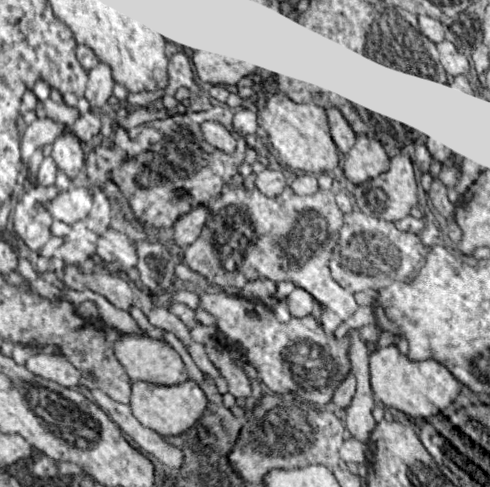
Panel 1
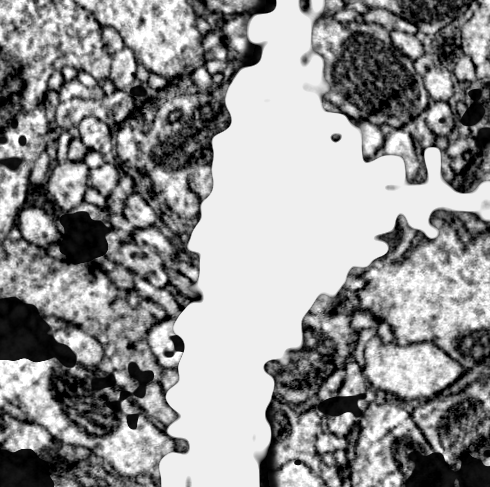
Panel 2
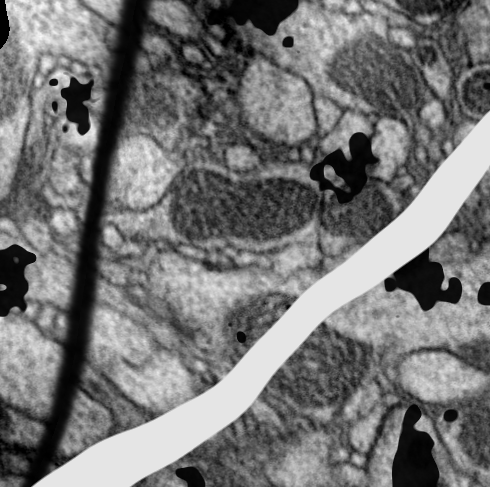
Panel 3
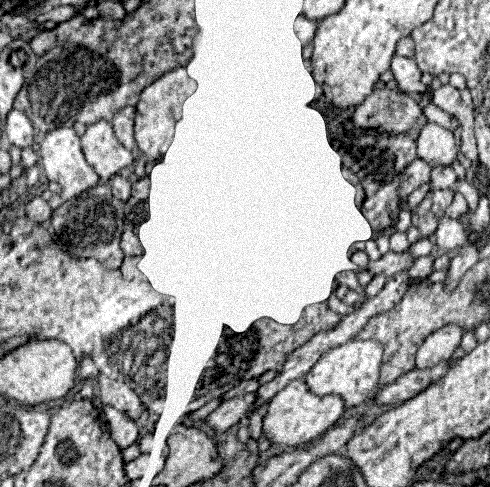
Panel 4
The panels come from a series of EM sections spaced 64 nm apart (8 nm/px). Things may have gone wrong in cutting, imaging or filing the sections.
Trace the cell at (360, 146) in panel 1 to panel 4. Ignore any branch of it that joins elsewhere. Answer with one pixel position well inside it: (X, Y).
(100, 149)

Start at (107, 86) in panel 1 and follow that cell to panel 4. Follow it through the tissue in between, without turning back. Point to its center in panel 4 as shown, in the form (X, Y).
(405, 74)

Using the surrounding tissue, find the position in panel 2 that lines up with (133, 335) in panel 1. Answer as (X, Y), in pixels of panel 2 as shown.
(170, 312)

